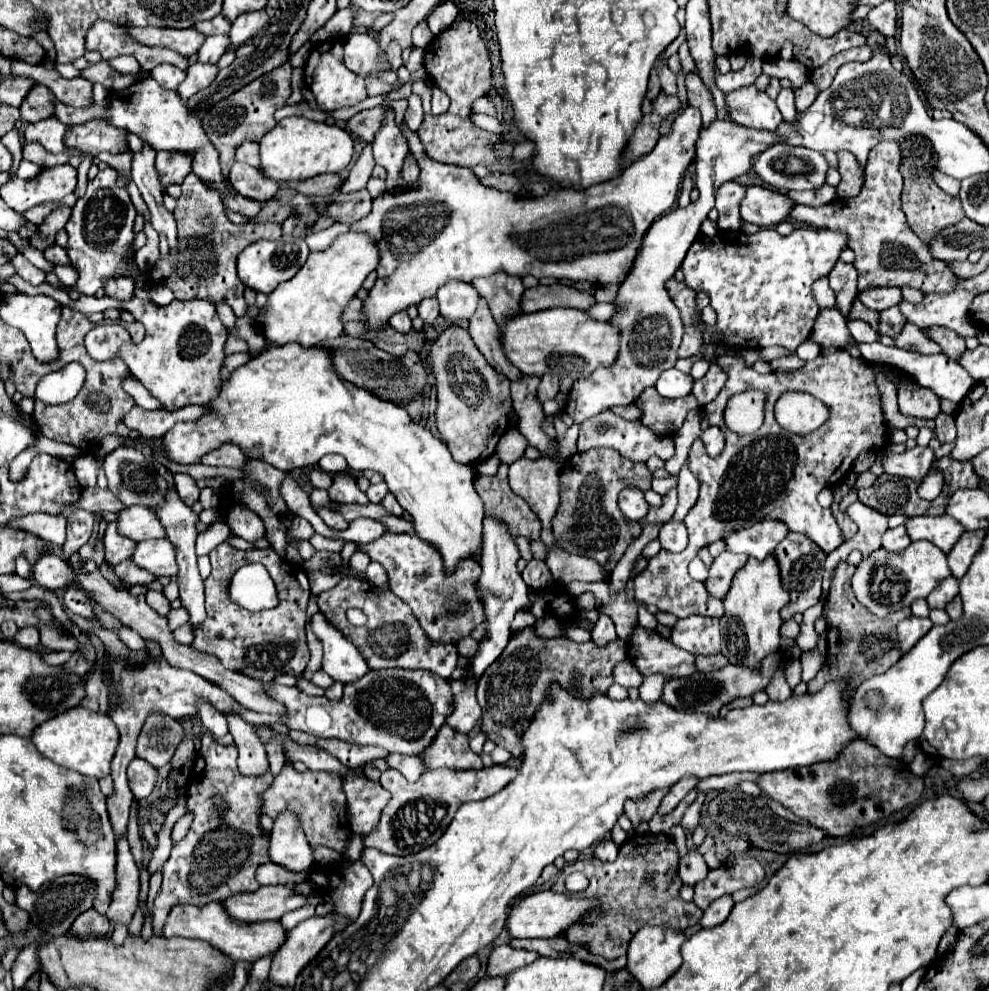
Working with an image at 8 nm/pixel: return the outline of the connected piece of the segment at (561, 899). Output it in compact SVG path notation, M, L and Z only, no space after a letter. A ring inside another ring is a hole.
M538 891L532 895L526 895L518 901L518 905L514 905L508 913L506 919L506 929L512 937L516 939L546 939L546 937L556 937L558 933L566 931L574 921L578 921L582 917L582 913L586 913L586 909L594 909L596 901L588 901L582 899L578 895L558 895L554 891Z

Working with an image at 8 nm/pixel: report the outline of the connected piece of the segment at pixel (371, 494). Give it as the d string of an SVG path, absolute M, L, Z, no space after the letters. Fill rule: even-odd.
M382 481L382 483L376 483L376 485L370 485L370 489L366 491L366 495L368 495L368 499L370 499L372 503L380 503L386 493L388 493L388 487L386 487L384 481Z

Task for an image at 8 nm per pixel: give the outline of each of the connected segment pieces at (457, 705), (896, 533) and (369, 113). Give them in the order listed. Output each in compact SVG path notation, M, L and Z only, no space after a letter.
M466 670L462 678L450 683L450 687L454 710L446 723L462 733L470 733L470 729L480 719L480 707L476 705L476 683L472 683L472 672Z
M900 525L896 529L888 529L882 535L882 549L886 549L886 551L898 553L898 551L904 551L908 545L910 545L910 537L906 535L904 525Z
M378 105L374 109L366 109L366 111L356 113L348 121L344 121L346 123L346 131L358 135L364 141L372 141L374 133L378 131L378 127L382 123L382 115L384 115L386 109L388 109L388 105Z

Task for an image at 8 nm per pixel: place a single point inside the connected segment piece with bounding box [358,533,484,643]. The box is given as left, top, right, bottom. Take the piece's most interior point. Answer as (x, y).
(447, 605)

